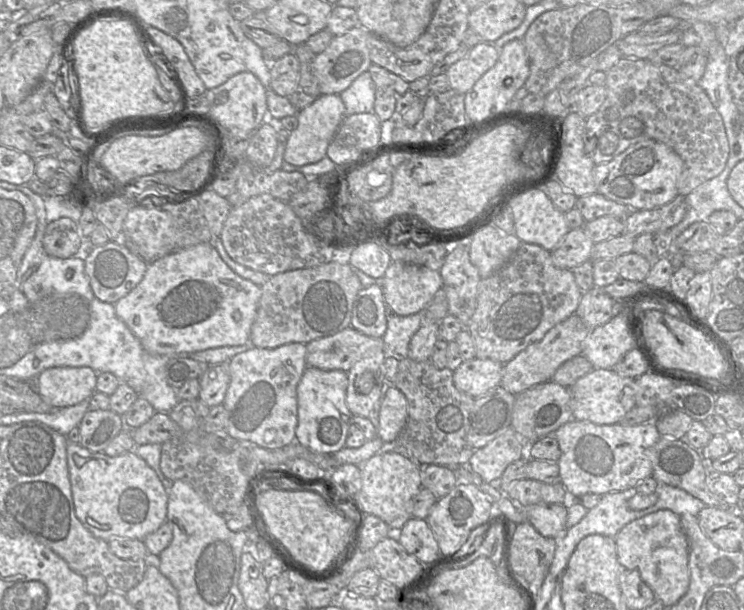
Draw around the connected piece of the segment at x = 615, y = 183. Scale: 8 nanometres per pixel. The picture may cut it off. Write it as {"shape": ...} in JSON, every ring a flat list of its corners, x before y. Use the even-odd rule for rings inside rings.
{"shape":[[649,139,629,146,609,162,595,165,593,177,597,193,631,210,651,210,670,203,678,195,677,181,683,166,683,160,672,148]]}

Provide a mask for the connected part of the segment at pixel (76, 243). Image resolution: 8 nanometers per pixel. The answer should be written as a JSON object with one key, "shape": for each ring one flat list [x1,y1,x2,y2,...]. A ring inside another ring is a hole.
{"shape":[[62,217,47,225,43,237,43,248,50,256,70,258,78,252,83,238,79,223]]}

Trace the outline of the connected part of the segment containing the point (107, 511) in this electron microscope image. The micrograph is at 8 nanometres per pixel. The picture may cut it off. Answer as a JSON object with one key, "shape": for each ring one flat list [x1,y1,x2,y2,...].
{"shape":[[68,442,67,466,76,515,96,537,143,540,167,520,168,494,156,472,135,452,111,457]]}

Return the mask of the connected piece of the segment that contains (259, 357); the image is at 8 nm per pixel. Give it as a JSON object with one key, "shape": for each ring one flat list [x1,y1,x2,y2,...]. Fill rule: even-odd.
{"shape":[[288,343,277,348,251,346,245,352,233,356,227,362,230,383,223,401,227,411,225,433,235,440,250,441,265,449,279,449,295,442,298,421,297,385,306,364,307,347,304,343]]}

